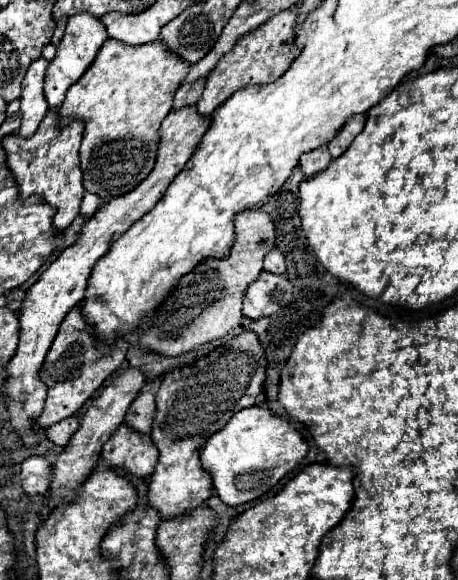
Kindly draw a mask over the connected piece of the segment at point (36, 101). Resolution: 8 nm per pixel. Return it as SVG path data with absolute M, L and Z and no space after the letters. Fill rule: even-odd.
M38 58L30 64L24 80L22 80L22 96L20 96L20 116L22 126L16 132L20 138L30 138L36 130L42 118L48 112L48 102L44 98L44 72L48 68L48 60Z

